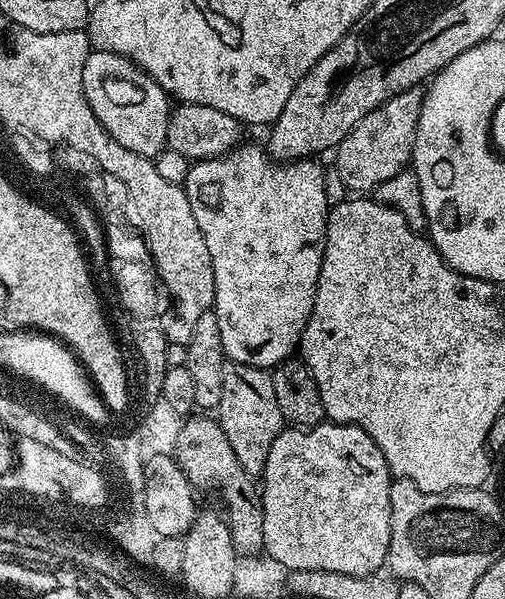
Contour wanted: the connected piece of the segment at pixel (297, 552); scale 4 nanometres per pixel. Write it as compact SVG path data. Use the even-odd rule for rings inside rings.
M323 422L314 427L295 427L281 431L275 437L275 445L271 445L271 453L267 453L267 465L259 476L259 490L263 507L263 547L268 558L279 561L289 571L310 571L323 569L331 573L347 573L348 575L376 575L386 566L391 541L391 476L389 466L375 441L362 427L350 423Z

